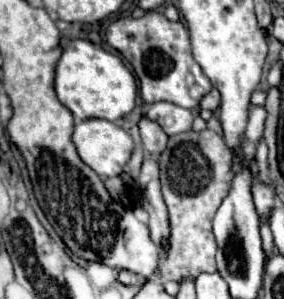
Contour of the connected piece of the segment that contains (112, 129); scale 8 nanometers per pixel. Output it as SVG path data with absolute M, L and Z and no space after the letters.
M82 120L74 128L78 156L100 176L120 176L132 154L130 134L108 120Z

